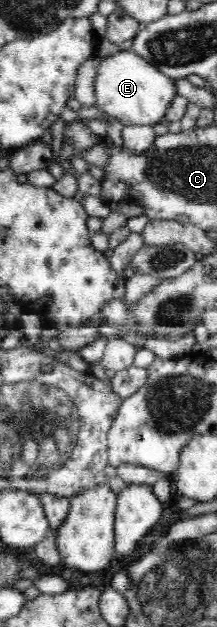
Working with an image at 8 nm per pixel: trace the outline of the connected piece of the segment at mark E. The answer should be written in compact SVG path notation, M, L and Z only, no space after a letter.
M116 49L112 55L100 58L94 80L95 104L108 116L115 117L125 125L147 125L154 126L162 121L162 117L166 117L168 109L172 107L173 97L177 93L176 80L168 77L165 73L158 71L154 66L146 63L142 56L135 55L128 50Z

